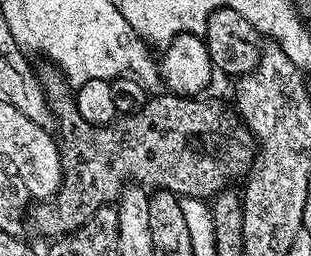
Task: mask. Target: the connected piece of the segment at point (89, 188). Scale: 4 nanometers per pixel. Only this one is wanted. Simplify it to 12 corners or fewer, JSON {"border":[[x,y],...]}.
{"border":[[37,68],[63,181],[29,212],[76,232],[131,181],[205,202],[252,169],[219,100],[161,92],[90,124]]}

